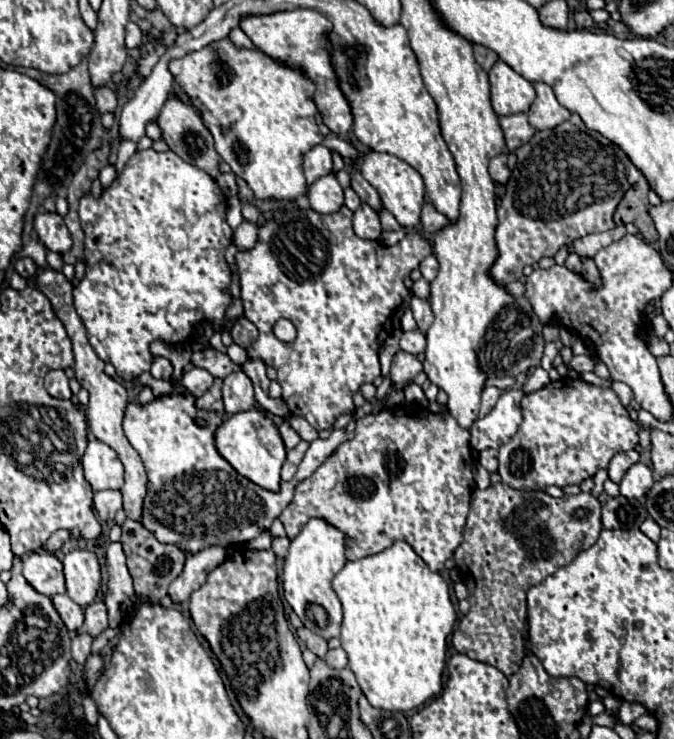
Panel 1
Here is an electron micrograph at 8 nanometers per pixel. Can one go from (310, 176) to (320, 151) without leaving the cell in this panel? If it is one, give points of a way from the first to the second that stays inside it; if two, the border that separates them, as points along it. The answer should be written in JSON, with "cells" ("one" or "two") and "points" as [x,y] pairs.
{"cells":"one","points":[[311,175]]}

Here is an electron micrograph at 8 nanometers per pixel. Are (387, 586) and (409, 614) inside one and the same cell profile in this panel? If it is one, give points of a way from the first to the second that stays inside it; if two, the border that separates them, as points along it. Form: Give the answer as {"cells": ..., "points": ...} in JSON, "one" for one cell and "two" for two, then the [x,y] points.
{"cells":"one","points":[[408,608]]}

